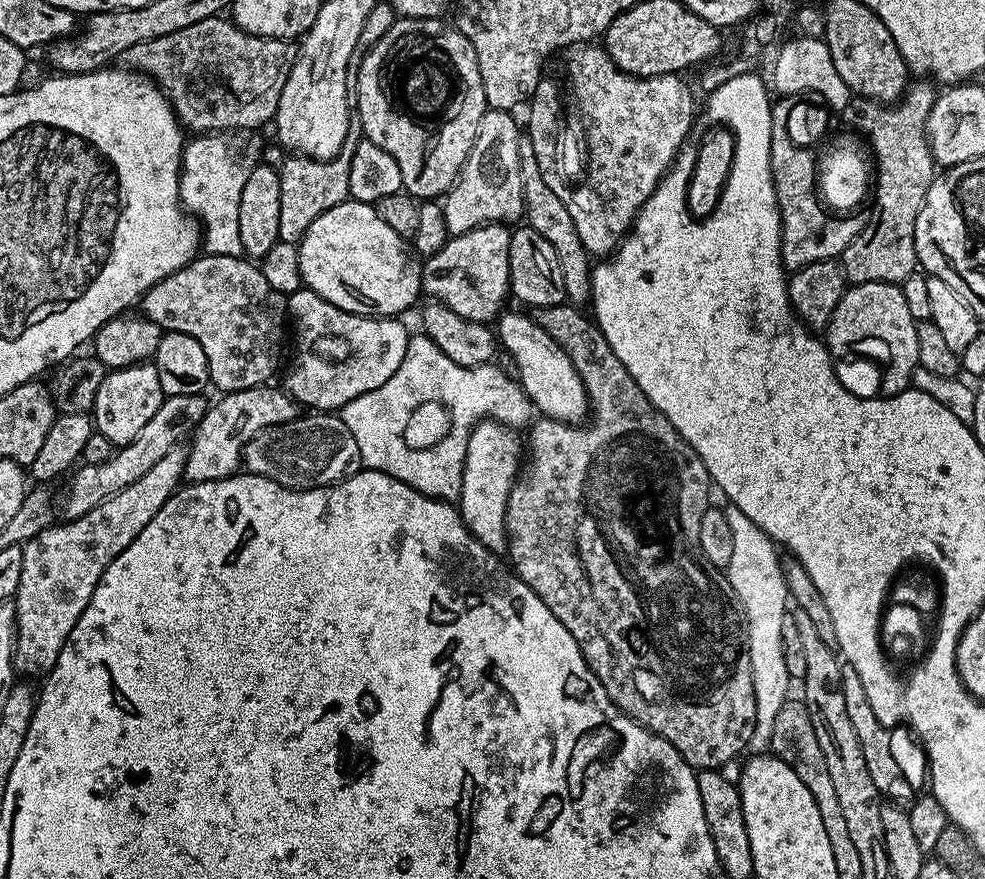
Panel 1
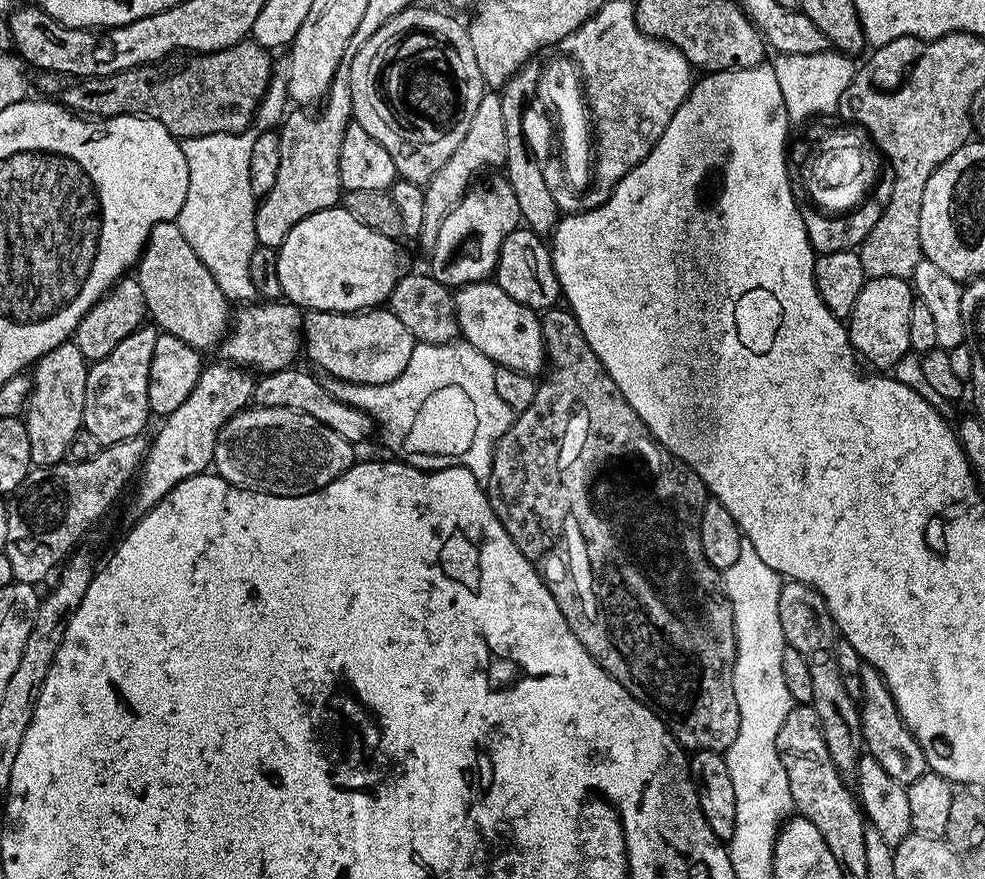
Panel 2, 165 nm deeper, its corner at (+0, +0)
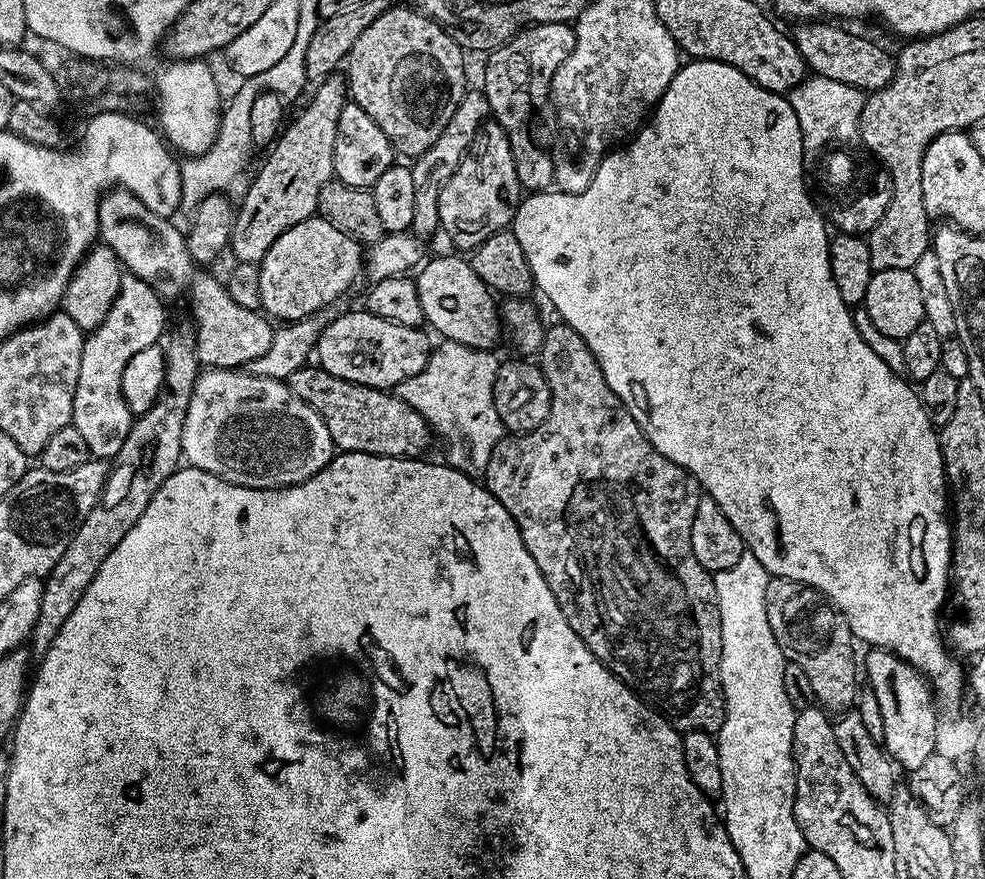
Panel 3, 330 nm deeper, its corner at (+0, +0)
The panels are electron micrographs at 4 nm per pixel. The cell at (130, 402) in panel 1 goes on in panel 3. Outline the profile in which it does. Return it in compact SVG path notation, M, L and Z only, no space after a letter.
M131 274L121 275L120 293L118 298L114 298L114 306L110 306L110 314L106 314L104 321L94 331L85 335L82 366L78 366L78 386L74 390L71 425L82 434L93 457L116 457L118 450L122 450L122 442L126 442L126 434L130 434L134 417L130 406L126 406L126 398L122 398L122 374L126 371L126 362L130 362L138 350L146 350L146 346L157 343L165 335L164 308L165 301L149 284L142 282L142 278Z

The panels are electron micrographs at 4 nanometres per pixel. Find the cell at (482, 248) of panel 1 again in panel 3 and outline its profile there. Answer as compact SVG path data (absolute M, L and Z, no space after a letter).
M485 122L476 132L474 142L470 142L468 152L462 158L458 170L454 170L450 182L442 186L442 194L438 194L440 228L452 239L452 244L456 247L453 249L464 254L471 253L479 244L486 242L490 234L498 234L511 225L513 218L516 217L516 210L520 207L521 199L522 189L518 182L518 174L514 170L514 158L510 158L510 142L502 126L498 126L495 122Z

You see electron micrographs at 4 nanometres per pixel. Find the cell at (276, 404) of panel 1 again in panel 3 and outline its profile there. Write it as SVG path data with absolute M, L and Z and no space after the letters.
M319 366L294 370L287 380L290 390L302 398L326 422L333 445L340 452L365 452L375 456L420 458L428 448L430 429L427 422L400 396L383 388L371 388L330 374Z

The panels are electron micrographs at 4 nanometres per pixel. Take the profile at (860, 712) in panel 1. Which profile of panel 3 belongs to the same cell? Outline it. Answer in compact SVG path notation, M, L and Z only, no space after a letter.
M869 647L862 656L862 676L867 687L872 688L882 710L884 751L900 765L905 773L911 774L930 758L935 750L937 708L933 690L925 673L912 664L906 663L885 648Z

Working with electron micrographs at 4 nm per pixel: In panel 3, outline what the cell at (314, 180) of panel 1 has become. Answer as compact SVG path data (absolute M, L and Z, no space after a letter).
M333 74L319 81L315 88L316 93L313 94L312 101L293 121L291 119L276 137L260 173L251 177L248 190L239 201L230 241L230 252L236 255L235 259L239 262L259 264L266 258L270 246L274 246L274 242L278 242L278 238L282 238L286 230L317 215L318 194L322 194L322 186L326 186L326 182L333 179L334 138L338 138L338 114L342 114L344 105L350 100L348 82L343 75Z

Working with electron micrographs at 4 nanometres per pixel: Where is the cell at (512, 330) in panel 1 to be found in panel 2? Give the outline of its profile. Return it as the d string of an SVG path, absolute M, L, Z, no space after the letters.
M488 280L455 289L454 299L463 343L474 346L474 350L486 354L501 368L518 370L533 378L545 371L542 326L540 316L533 309L522 306L522 302L514 302L506 290Z

